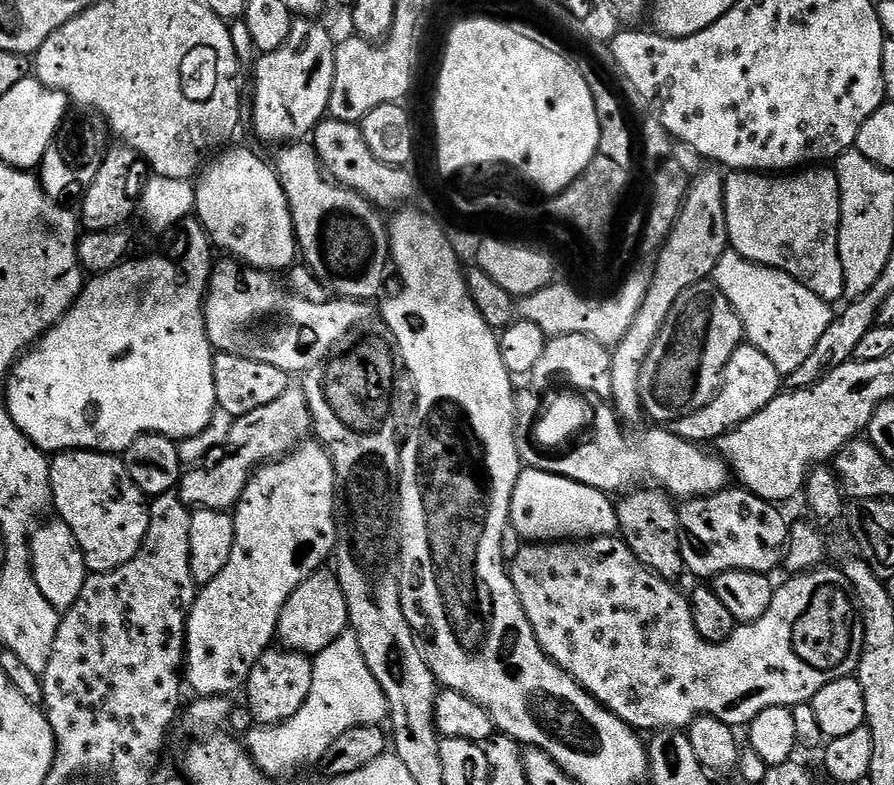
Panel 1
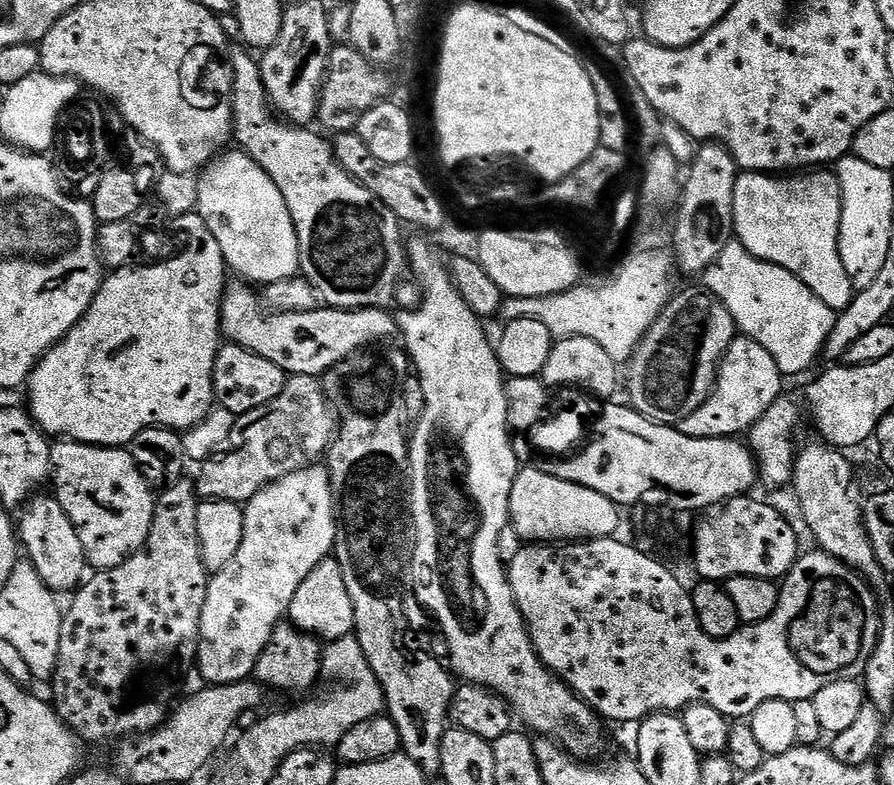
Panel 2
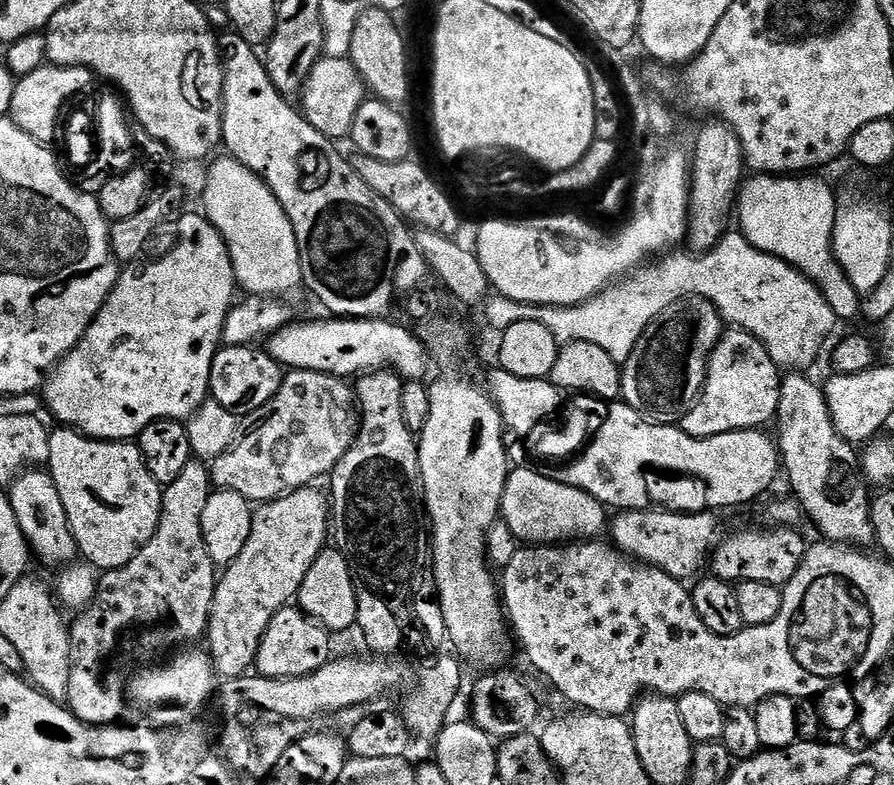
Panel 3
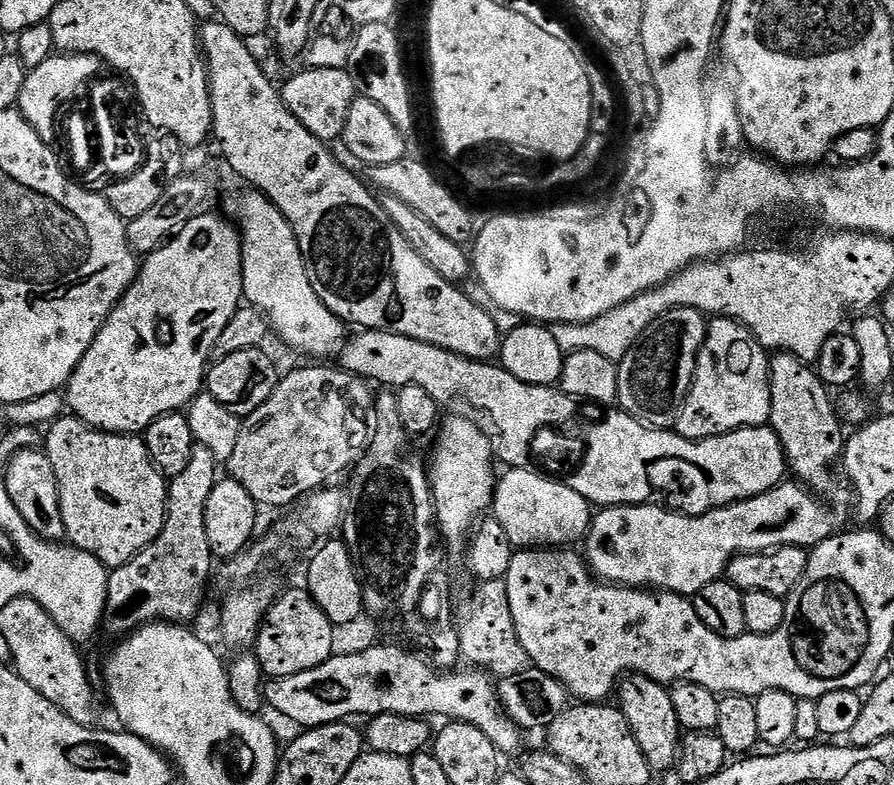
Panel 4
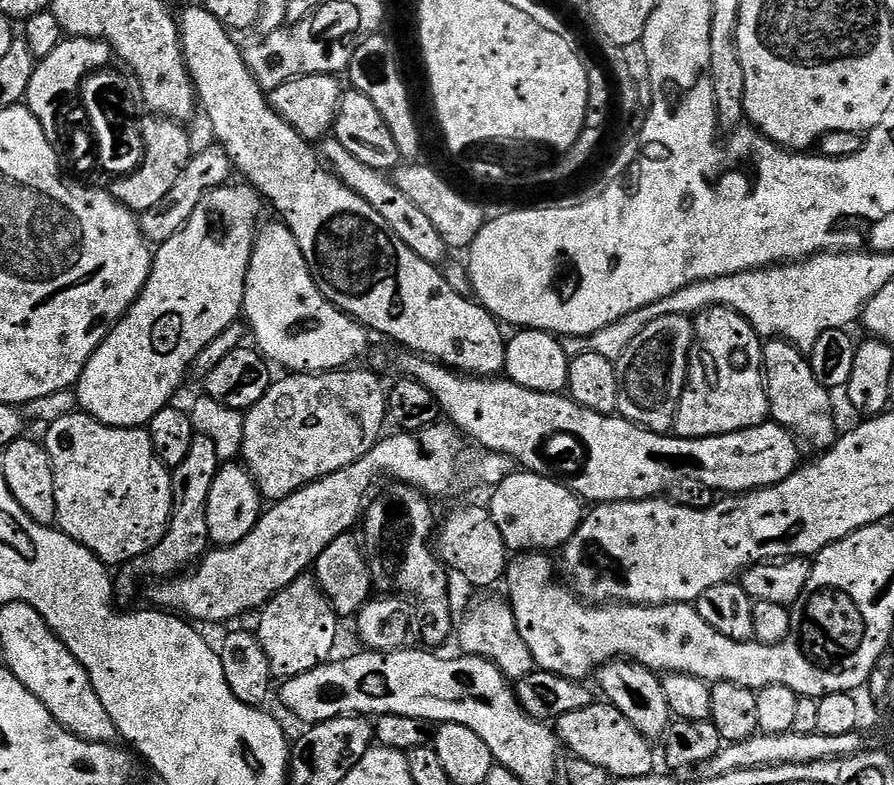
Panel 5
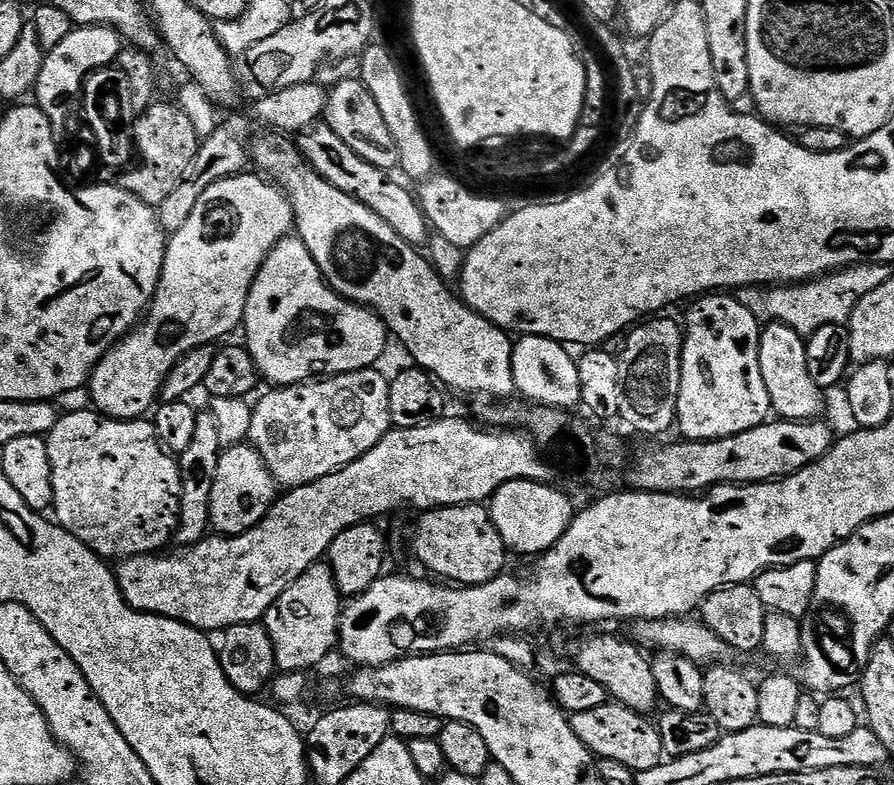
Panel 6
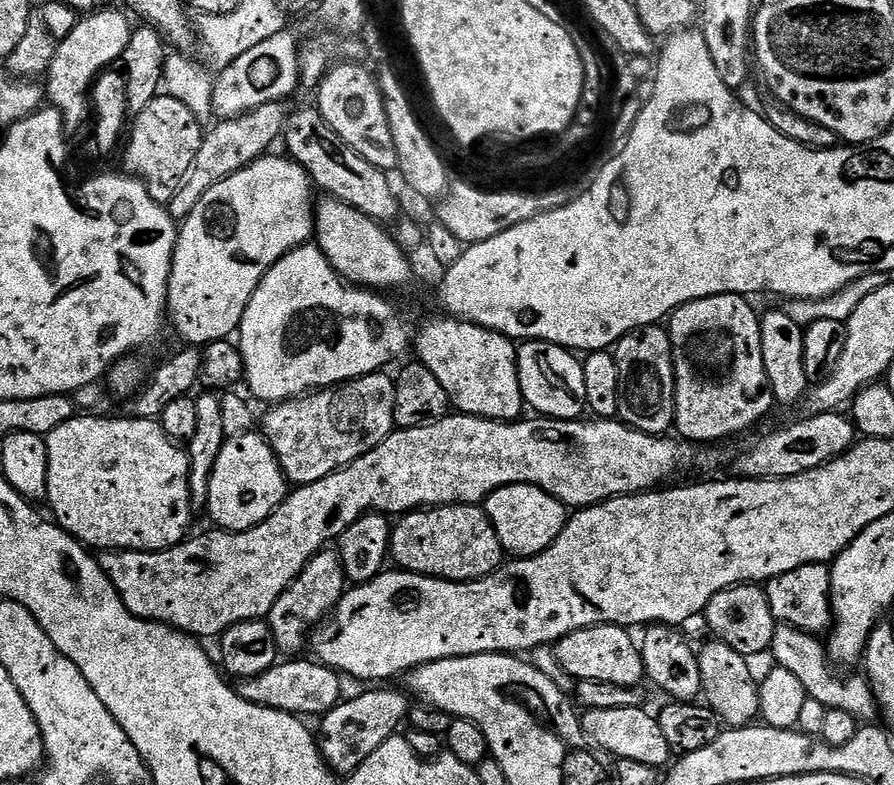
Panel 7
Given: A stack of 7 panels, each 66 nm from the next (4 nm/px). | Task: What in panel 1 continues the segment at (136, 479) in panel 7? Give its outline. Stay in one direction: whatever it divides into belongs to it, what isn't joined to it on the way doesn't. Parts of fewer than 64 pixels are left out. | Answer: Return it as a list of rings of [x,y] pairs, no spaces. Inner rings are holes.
[[[73,450],[53,455],[50,460],[50,482],[55,515],[74,530],[89,573],[109,572],[134,558],[140,552],[148,529],[148,505],[144,492],[130,478],[123,459],[106,452]]]

